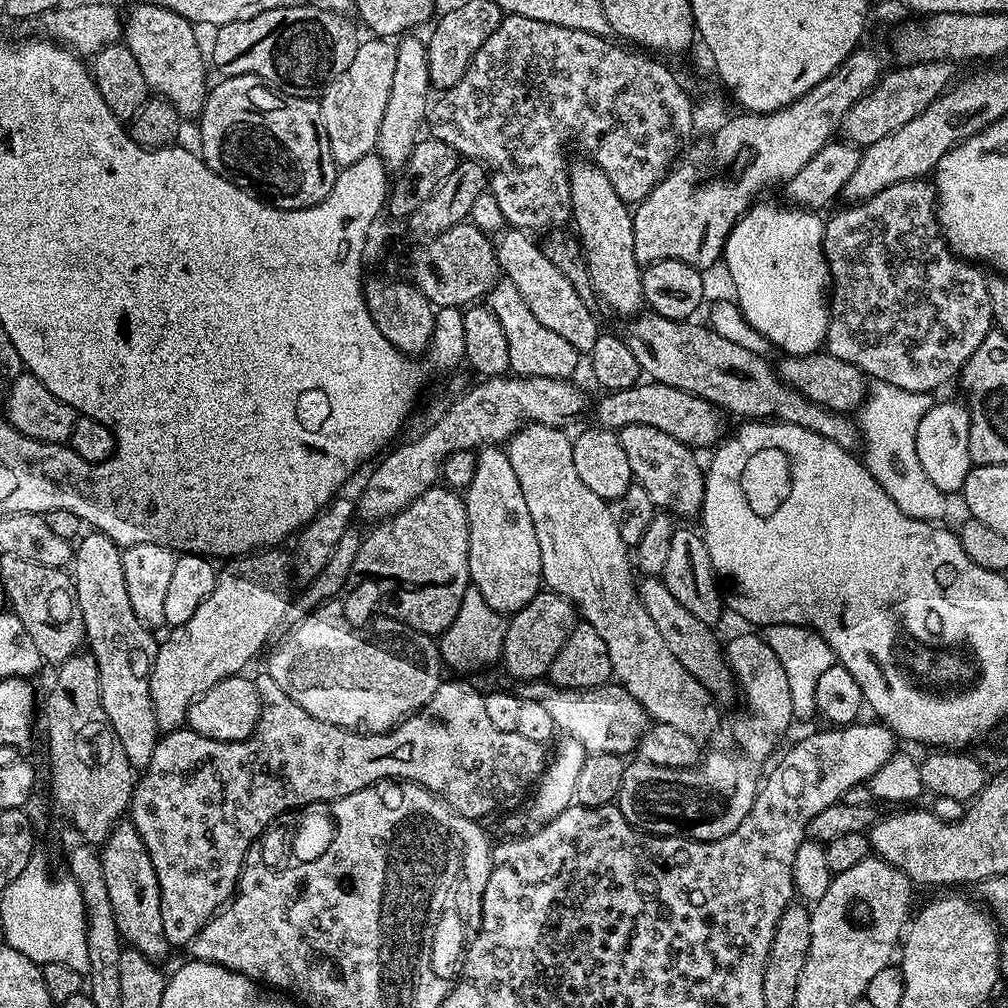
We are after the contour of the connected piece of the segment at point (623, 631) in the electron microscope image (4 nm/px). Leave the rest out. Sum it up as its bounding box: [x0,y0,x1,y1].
[506,424,720,742]

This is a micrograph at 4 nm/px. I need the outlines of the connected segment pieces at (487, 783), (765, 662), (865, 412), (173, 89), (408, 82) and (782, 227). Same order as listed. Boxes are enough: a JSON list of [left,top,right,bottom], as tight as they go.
[[130,670,546,946],[618,632,794,840],[858,382,948,522],[122,2,210,118],[375,34,432,170],[722,203,830,356]]

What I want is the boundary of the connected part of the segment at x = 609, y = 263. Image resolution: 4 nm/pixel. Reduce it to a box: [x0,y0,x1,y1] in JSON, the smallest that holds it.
[568,158,645,318]

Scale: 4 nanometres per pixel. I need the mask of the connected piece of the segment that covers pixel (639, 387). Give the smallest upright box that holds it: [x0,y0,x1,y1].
[595,382,724,450]

